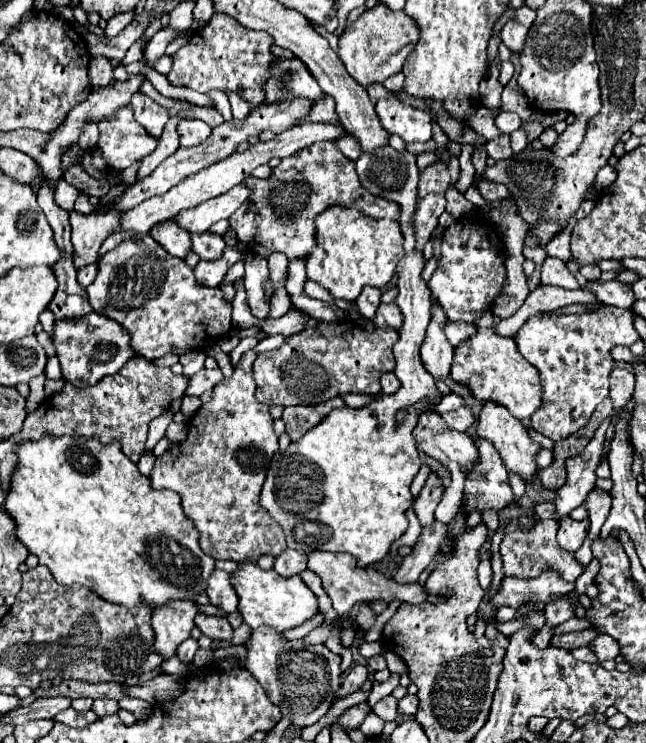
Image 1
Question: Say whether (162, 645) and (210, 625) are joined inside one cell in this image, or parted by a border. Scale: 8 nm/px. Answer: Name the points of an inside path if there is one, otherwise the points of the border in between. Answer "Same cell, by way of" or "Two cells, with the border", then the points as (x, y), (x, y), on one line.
Two cells, with the border (195, 625), (194, 618), (196, 617), (196, 614), (198, 614), (199, 611)

